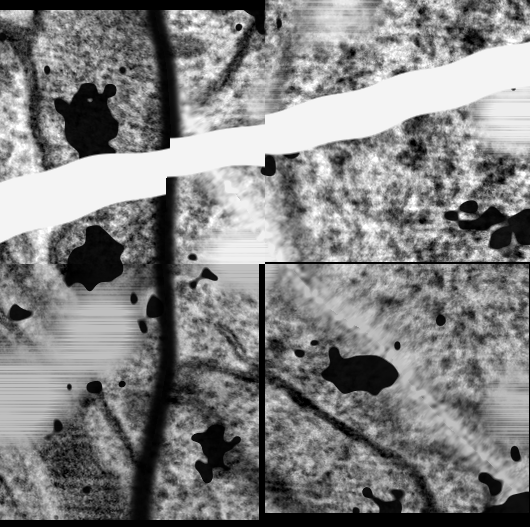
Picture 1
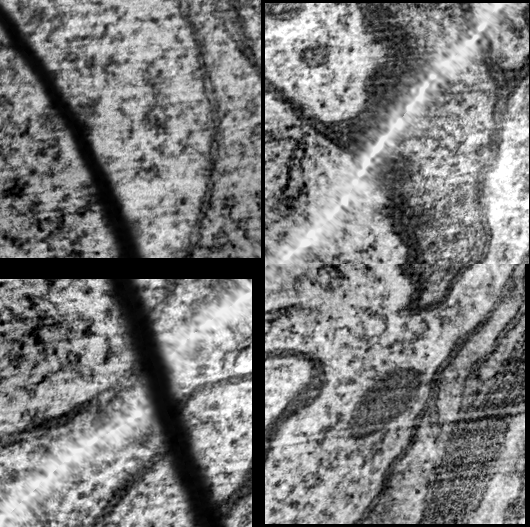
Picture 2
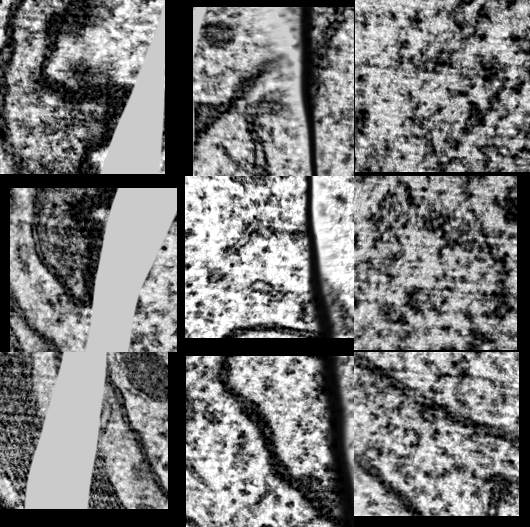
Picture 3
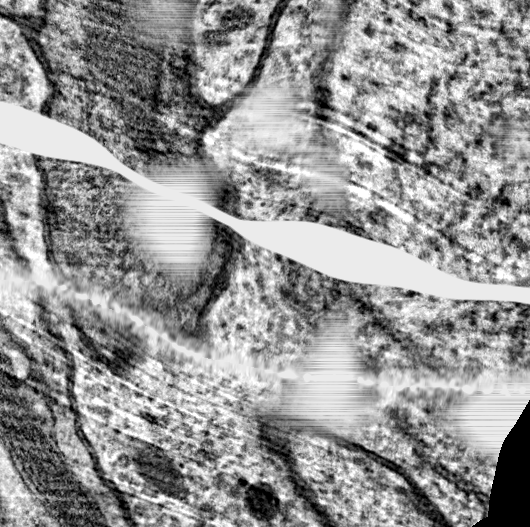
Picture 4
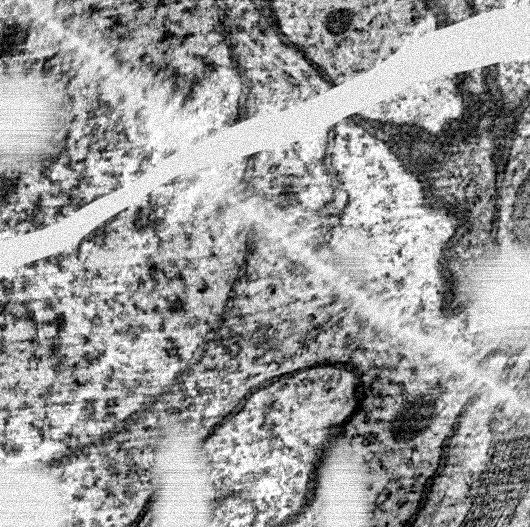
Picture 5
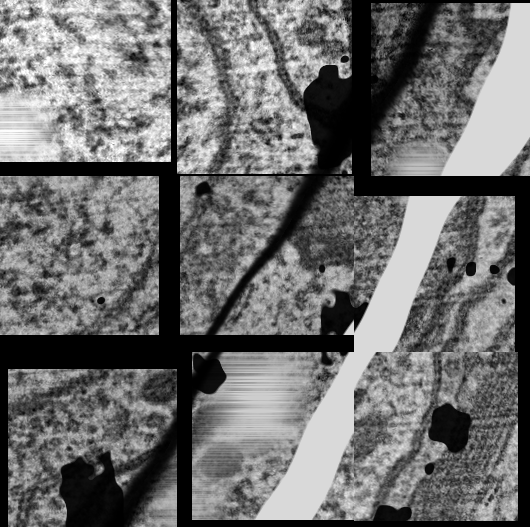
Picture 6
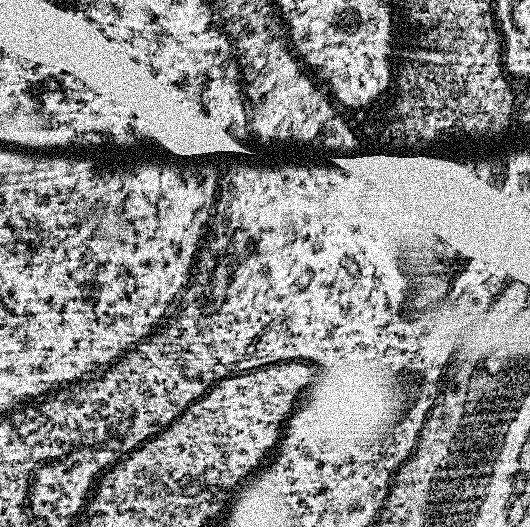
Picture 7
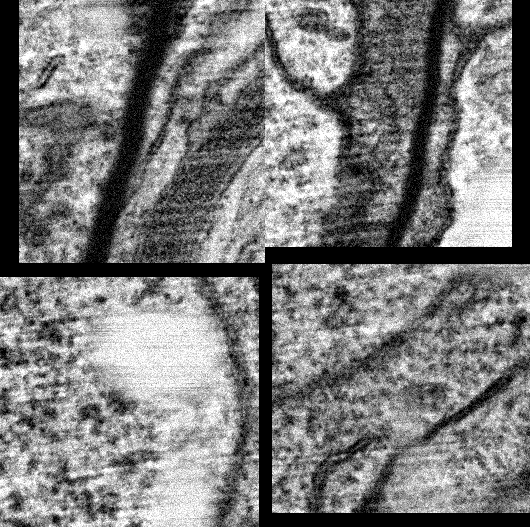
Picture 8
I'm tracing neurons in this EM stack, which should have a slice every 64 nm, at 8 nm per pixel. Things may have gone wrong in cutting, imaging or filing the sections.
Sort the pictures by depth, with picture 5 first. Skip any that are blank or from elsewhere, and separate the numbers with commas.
5, 3, 2, 7, 1, 8, 6, 4

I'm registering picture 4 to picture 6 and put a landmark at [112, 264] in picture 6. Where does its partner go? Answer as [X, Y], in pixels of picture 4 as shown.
[399, 298]

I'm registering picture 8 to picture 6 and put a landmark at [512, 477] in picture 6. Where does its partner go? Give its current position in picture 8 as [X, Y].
[237, 206]

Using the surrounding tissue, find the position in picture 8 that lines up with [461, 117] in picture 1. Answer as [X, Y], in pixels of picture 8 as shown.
[73, 366]

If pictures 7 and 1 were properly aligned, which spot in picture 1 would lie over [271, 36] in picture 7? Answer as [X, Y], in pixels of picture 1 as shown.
[256, 46]

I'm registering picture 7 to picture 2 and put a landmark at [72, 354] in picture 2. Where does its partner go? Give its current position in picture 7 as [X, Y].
[48, 342]

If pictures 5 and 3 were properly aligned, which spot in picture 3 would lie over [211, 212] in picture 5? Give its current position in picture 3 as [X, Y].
[353, 204]

